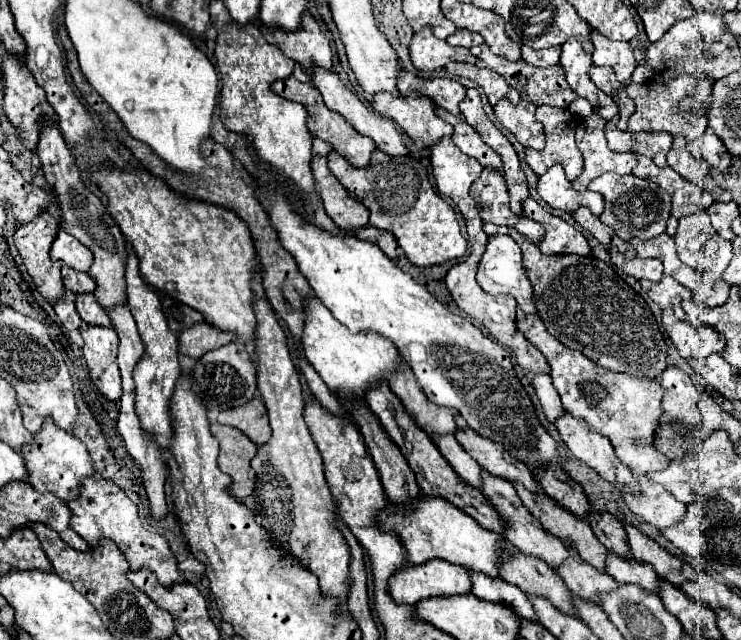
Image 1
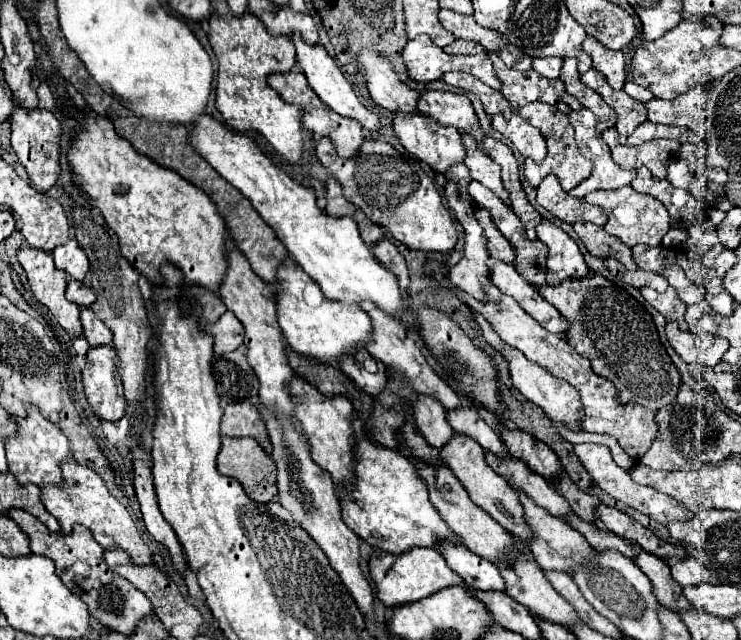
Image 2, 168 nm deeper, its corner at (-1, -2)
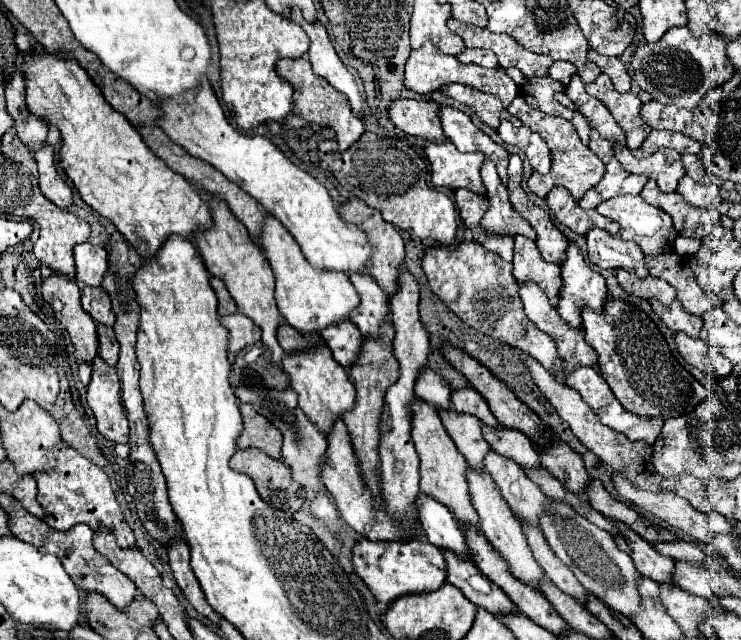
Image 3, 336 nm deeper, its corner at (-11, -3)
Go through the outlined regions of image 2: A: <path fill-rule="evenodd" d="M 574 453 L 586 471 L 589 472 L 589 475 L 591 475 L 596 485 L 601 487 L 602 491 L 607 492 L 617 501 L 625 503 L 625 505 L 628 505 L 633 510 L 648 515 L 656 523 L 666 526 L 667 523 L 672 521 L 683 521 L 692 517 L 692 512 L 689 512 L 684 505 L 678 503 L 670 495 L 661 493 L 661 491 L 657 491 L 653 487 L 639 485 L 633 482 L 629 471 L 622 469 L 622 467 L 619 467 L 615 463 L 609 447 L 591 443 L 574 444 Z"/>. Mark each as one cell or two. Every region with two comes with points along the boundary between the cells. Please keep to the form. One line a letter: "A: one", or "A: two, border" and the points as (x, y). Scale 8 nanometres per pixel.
A: one

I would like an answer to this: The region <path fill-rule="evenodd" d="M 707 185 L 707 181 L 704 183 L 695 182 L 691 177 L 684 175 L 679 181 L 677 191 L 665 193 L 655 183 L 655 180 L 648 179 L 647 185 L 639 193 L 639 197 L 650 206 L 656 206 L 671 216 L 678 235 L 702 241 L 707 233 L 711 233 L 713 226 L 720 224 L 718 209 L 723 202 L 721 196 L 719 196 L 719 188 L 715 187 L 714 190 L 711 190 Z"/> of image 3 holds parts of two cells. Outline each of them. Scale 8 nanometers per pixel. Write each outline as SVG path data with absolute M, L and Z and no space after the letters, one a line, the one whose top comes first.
M684 175L679 181L677 193L683 197L683 200L695 208L704 208L707 210L718 210L723 202L719 196L719 188L715 187L714 190L709 188L708 182L699 183L691 179L691 177Z
M648 179L639 197L650 206L656 206L671 216L678 235L685 238L702 241L707 233L711 233L713 226L720 224L718 210L695 208L687 204L676 191L663 192L653 179Z

